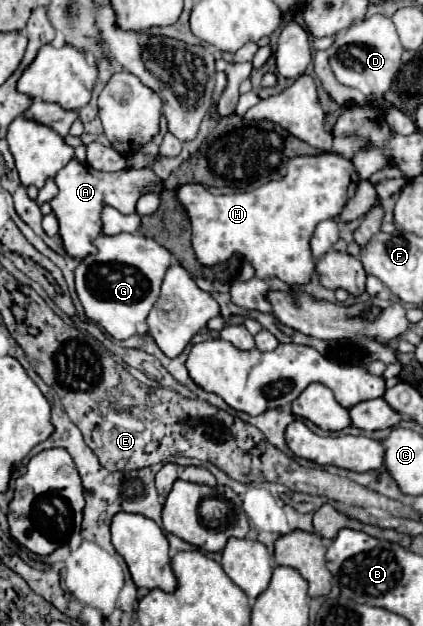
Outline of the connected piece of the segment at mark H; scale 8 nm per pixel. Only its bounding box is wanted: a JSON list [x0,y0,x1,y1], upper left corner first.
[177,152,359,286]

